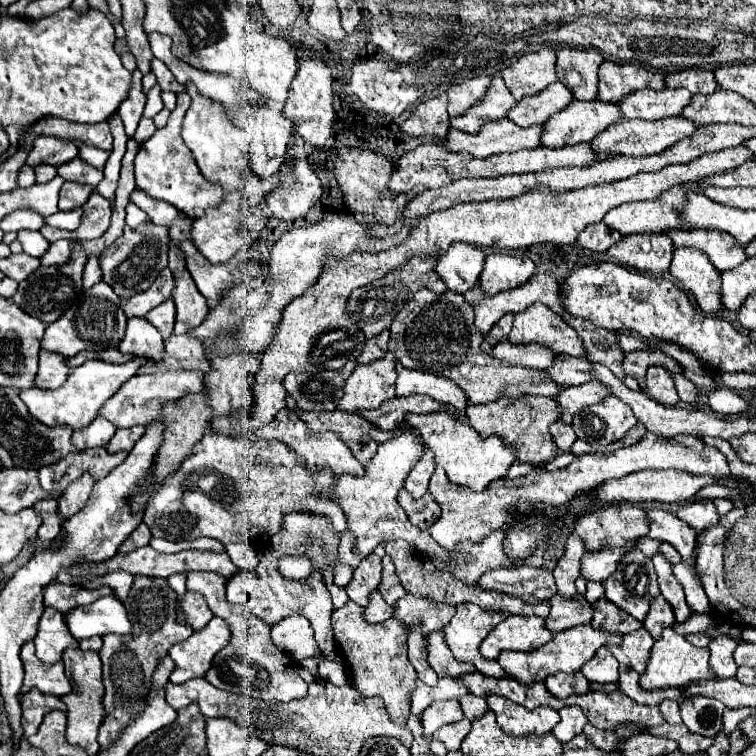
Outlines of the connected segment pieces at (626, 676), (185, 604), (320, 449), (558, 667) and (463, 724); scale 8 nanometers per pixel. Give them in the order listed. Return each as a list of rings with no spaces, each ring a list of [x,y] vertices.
[[[620,666],[620,678],[618,678],[618,690],[626,696],[630,696],[638,704],[648,704],[656,706],[662,700],[680,700],[680,688],[664,688],[664,690],[644,690],[640,686],[640,676],[638,672],[632,672],[632,668]]]
[[[188,590],[188,592],[180,598],[180,606],[182,606],[184,612],[188,612],[188,622],[192,624],[194,630],[204,628],[204,626],[214,618],[214,614],[212,614],[212,610],[208,608],[204,596],[198,594],[198,592],[190,592],[190,590]]]
[[[282,408],[276,414],[276,418],[272,420],[272,424],[264,426],[262,430],[258,428],[254,432],[254,436],[260,438],[260,440],[280,440],[280,442],[286,442],[298,456],[306,458],[308,468],[312,472],[320,472],[324,466],[330,466],[336,476],[340,476],[340,474],[362,476],[364,474],[362,464],[352,456],[350,448],[340,440],[340,436],[336,436],[334,432],[308,432],[308,428],[304,428],[304,422],[292,410],[288,410],[288,408]]]
[[[590,624],[574,626],[574,628],[568,628],[564,632],[558,632],[552,642],[544,644],[538,650],[532,650],[532,652],[502,652],[498,656],[498,662],[502,664],[502,668],[506,670],[508,676],[516,678],[522,684],[532,684],[532,682],[544,680],[546,676],[552,676],[556,672],[566,672],[566,674],[580,672],[582,664],[588,662],[594,656],[594,652],[600,646],[606,646],[608,642],[610,642],[610,632],[606,632],[606,630],[592,628]]]
[[[462,718],[458,724],[452,724],[452,726],[446,726],[446,728],[440,728],[434,732],[434,738],[444,742],[444,746],[448,750],[458,750],[462,740],[466,738],[466,734],[470,732],[472,728],[472,722],[468,718]]]

